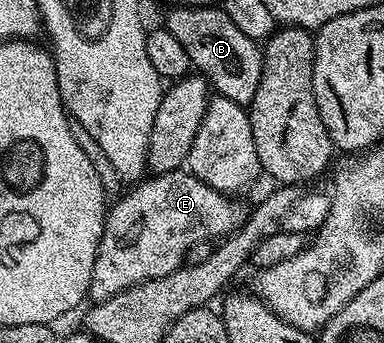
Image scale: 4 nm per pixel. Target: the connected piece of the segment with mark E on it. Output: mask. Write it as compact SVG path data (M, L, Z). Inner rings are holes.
M183 169L148 176L128 189L131 190L127 194L124 192L118 198L120 201L112 209L110 206L106 210L103 219L103 234L99 240L99 254L96 255L93 263L89 290L92 302L104 301L135 285L144 285L146 281L152 281L161 275L169 275L169 271L180 268L184 264L189 247L193 247L193 243L226 238L245 220L244 211L234 209L227 202L230 200L224 194L218 193L216 189L210 189L201 179L197 179L191 172Z

